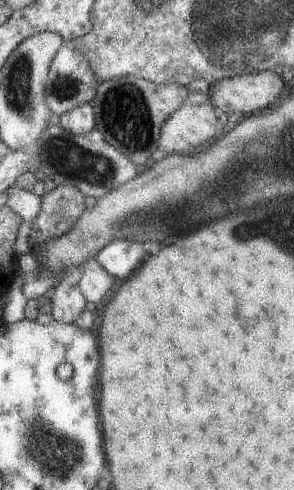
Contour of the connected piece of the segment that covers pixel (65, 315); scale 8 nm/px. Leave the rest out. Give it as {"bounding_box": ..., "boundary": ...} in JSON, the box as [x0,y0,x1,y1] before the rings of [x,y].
{"bounding_box":[48,264,86,324],"boundary":[[[82,264],[70,268],[65,275],[51,287],[48,293],[50,300],[50,316],[61,323],[74,324],[78,314],[84,310],[86,302],[77,282],[82,274]]]}

